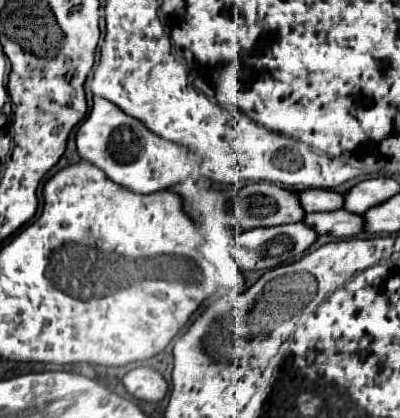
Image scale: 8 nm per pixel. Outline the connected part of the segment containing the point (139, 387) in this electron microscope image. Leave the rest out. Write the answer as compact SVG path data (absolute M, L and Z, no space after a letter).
M148 365L130 369L122 377L122 383L124 383L124 389L134 399L142 399L142 401L160 401L168 391L168 383L164 381L162 373Z

